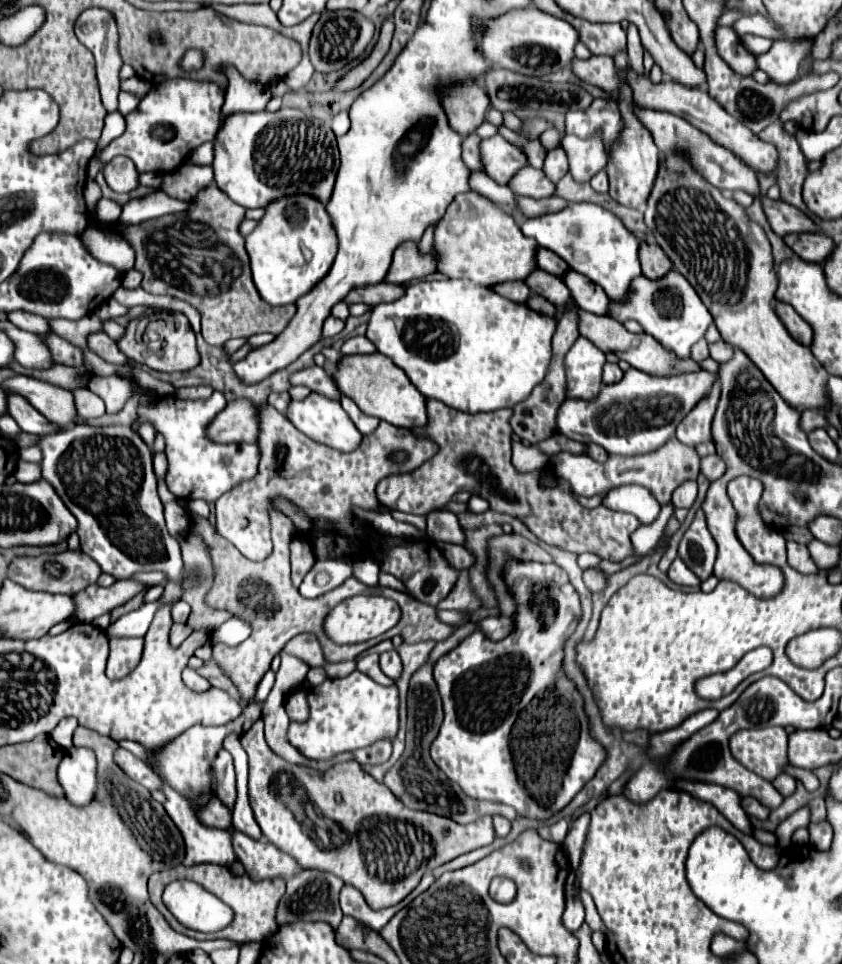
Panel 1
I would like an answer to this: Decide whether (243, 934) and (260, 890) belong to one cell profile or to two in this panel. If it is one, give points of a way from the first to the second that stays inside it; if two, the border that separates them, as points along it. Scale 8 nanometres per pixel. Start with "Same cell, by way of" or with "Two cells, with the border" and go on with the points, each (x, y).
Same cell, by way of (260, 907)

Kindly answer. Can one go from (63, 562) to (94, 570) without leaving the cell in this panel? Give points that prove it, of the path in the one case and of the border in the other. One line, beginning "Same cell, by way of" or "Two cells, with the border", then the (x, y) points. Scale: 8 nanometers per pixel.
Same cell, by way of (79, 562)

